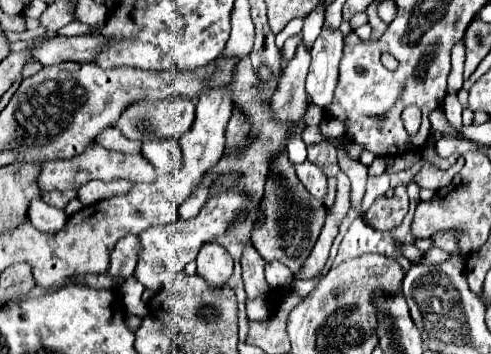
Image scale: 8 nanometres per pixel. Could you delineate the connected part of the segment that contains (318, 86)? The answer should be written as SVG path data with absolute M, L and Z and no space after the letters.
M323 28L311 50L311 66L307 76L307 94L315 106L329 106L333 102L333 90L337 88L337 70L341 64L343 36Z

